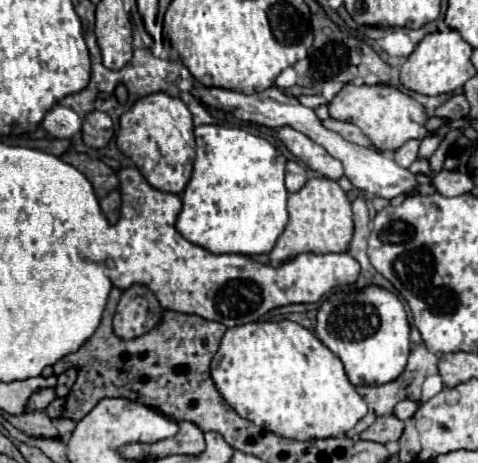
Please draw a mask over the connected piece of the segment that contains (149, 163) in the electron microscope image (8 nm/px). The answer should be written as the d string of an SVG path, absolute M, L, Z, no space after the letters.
M152 93L150 97L138 99L120 117L120 131L116 143L118 149L136 163L136 167L142 171L142 175L152 187L178 195L184 191L192 175L196 147L192 129L192 113L182 101L166 93Z

